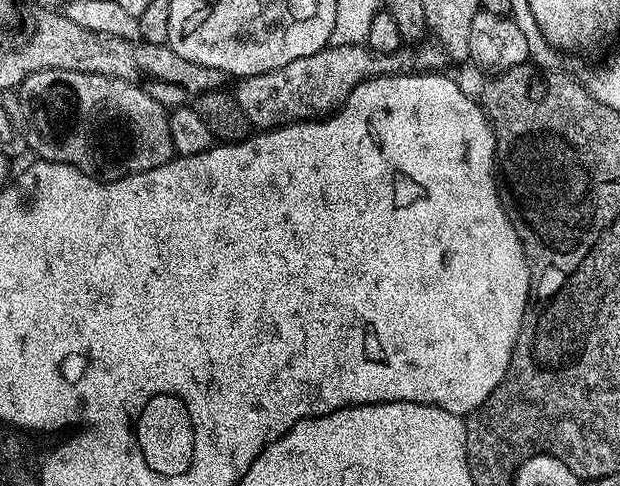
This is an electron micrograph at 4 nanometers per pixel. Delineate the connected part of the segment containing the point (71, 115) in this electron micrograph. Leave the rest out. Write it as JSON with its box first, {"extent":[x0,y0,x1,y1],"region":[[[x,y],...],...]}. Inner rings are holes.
{"extent":[19,69,175,179],"region":[[[41,69],[37,73],[28,73],[19,86],[21,110],[25,112],[27,132],[25,143],[30,150],[37,152],[38,158],[75,165],[84,173],[93,173],[101,179],[116,179],[125,173],[142,173],[151,171],[163,163],[172,161],[175,156],[171,131],[169,130],[169,113],[166,106],[160,105],[147,91],[135,83],[115,79],[107,75],[63,71],[62,69]],[[121,129],[129,136],[129,150],[125,153],[125,167],[117,160],[121,153]]]}

